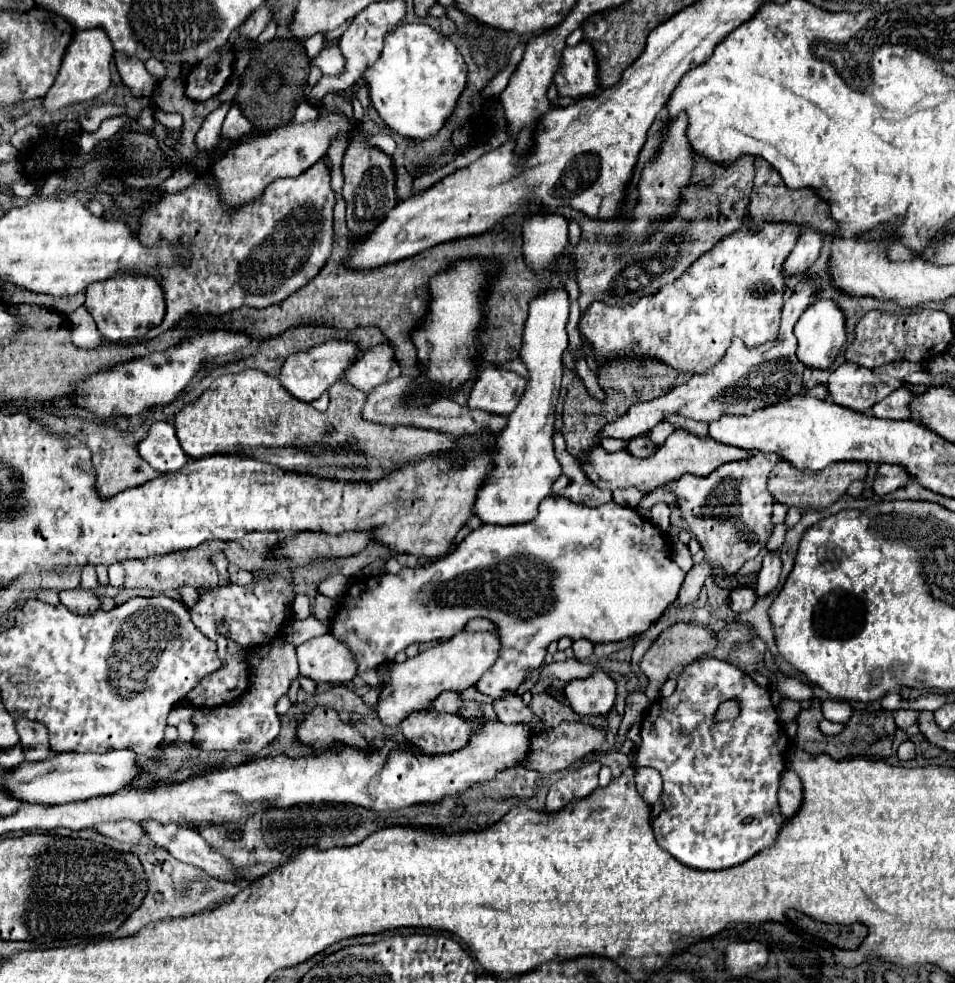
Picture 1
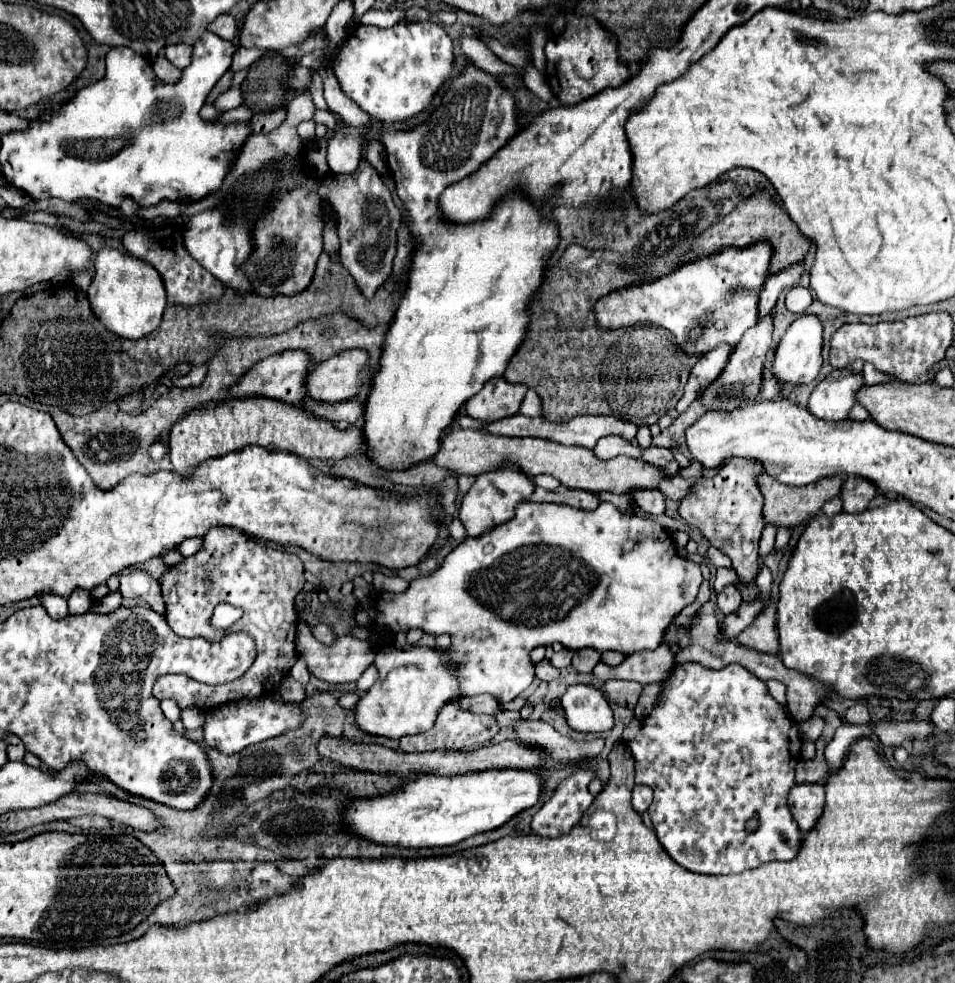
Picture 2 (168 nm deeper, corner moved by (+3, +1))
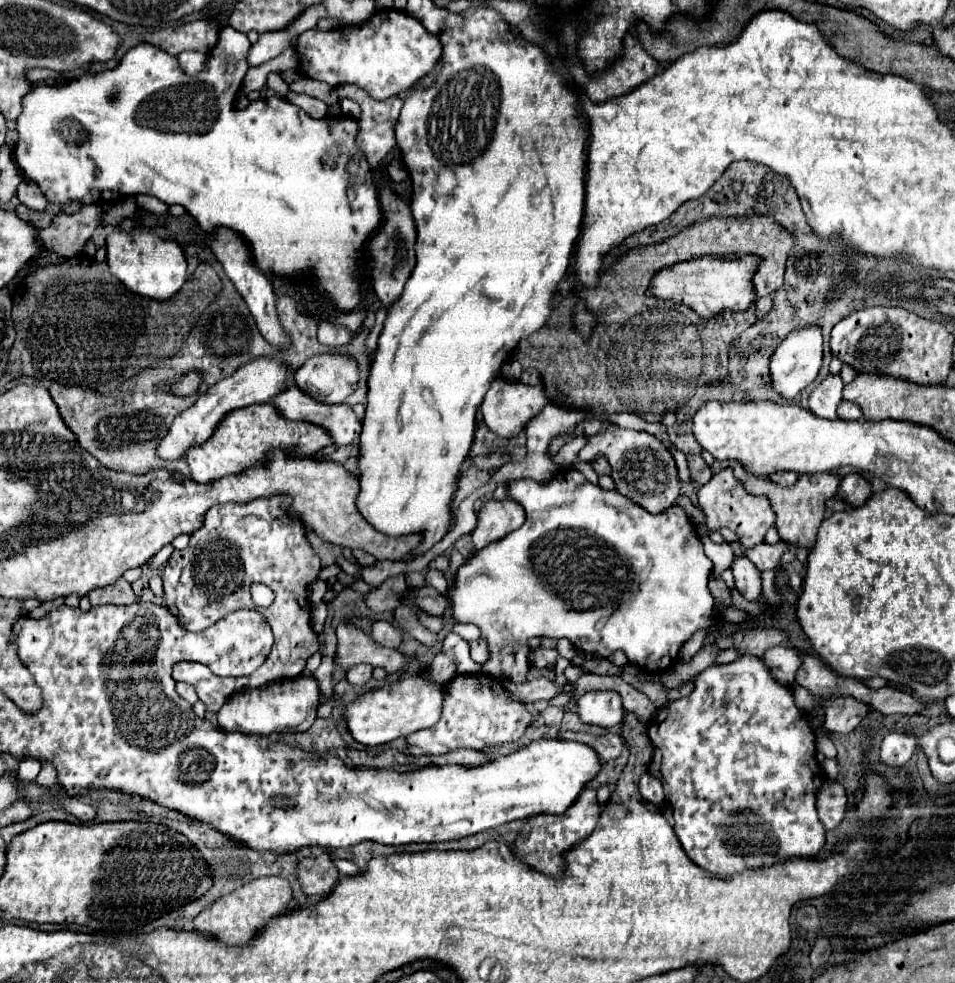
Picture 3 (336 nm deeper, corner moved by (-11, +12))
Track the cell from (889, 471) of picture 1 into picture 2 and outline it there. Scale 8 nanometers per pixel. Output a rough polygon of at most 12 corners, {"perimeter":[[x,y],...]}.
{"perimeter":[[843,479],[841,499],[845,513],[865,511],[877,495],[873,485]]}

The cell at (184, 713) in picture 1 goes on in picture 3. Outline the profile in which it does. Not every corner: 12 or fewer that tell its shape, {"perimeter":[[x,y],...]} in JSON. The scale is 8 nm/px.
{"perimeter":[[177,682],[177,694],[191,706],[197,702],[193,686]]}

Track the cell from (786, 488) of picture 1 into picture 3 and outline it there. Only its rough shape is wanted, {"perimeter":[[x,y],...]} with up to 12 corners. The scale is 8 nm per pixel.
{"perimeter":[[739,462],[731,466],[749,494],[765,494],[781,540],[811,548],[837,474],[803,474],[795,486],[775,486]]}

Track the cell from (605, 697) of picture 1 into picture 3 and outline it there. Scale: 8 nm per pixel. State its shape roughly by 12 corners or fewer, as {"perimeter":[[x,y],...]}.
{"perimeter":[[587,692],[579,698],[585,724],[611,728],[625,710],[617,692]]}

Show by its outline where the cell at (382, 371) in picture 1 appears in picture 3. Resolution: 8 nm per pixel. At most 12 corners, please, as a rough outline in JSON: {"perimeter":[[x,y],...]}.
{"perimeter":[[349,354],[309,358],[295,384],[325,404],[359,382]]}

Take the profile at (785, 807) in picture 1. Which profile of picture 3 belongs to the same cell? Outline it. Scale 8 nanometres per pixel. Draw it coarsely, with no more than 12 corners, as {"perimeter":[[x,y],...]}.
{"perimeter":[[825,780],[817,814],[827,830],[845,816],[847,794],[837,780]]}

